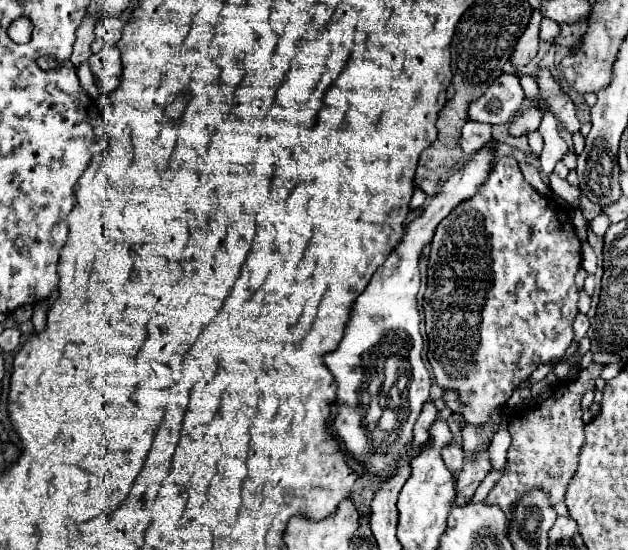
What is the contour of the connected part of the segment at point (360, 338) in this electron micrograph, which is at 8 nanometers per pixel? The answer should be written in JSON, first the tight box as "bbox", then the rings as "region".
{"bbox":[324,143,496,473],"region":[[[494,143],[484,145],[460,171],[454,171],[446,183],[440,187],[440,193],[430,199],[430,203],[424,207],[422,215],[418,215],[410,227],[406,229],[400,245],[390,253],[386,263],[378,267],[372,281],[364,289],[364,293],[356,299],[352,317],[346,325],[346,333],[342,343],[336,351],[328,353],[324,363],[332,371],[336,383],[338,383],[338,397],[336,399],[354,399],[348,403],[338,403],[338,415],[332,423],[332,431],[340,437],[344,449],[356,457],[364,467],[368,467],[372,473],[382,473],[388,463],[398,461],[406,447],[412,441],[412,427],[422,411],[422,405],[428,401],[428,389],[432,385],[432,377],[428,375],[424,363],[422,363],[422,335],[420,335],[420,317],[418,317],[418,305],[416,305],[416,293],[420,285],[420,271],[418,271],[418,259],[422,253],[422,247],[428,245],[434,237],[434,231],[442,219],[446,219],[460,203],[472,199],[482,183],[486,183],[496,157],[492,157]]]}

